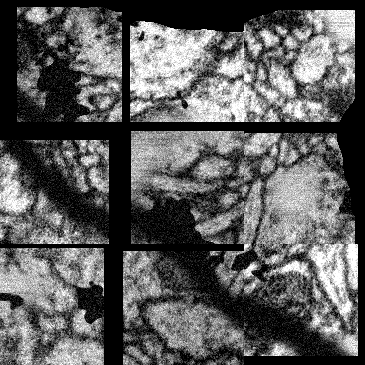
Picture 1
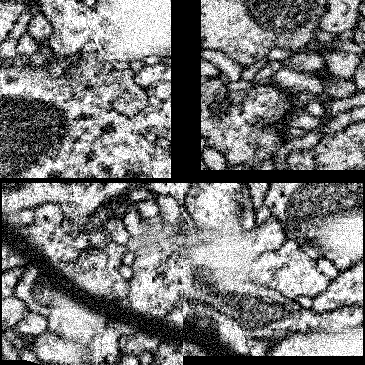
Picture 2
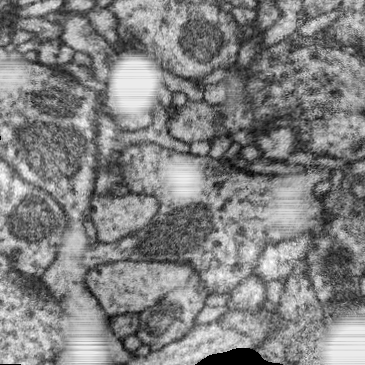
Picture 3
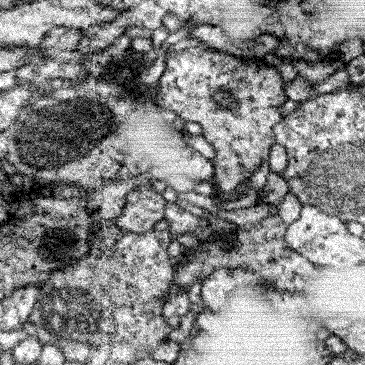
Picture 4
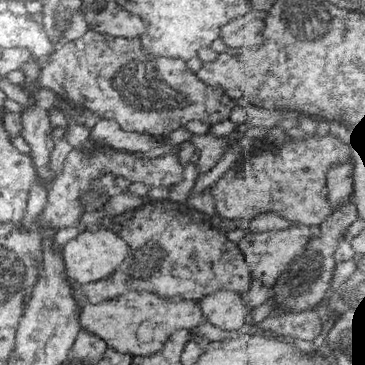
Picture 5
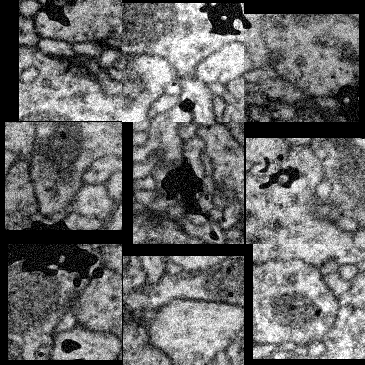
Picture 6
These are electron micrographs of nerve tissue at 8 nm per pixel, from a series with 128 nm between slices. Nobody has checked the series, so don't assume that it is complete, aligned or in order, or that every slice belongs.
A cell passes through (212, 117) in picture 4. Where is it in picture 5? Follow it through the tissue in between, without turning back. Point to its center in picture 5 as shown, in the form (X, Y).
(113, 77)

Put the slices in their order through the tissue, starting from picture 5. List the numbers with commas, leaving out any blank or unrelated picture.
5, 1, 3, 6, 2, 4

